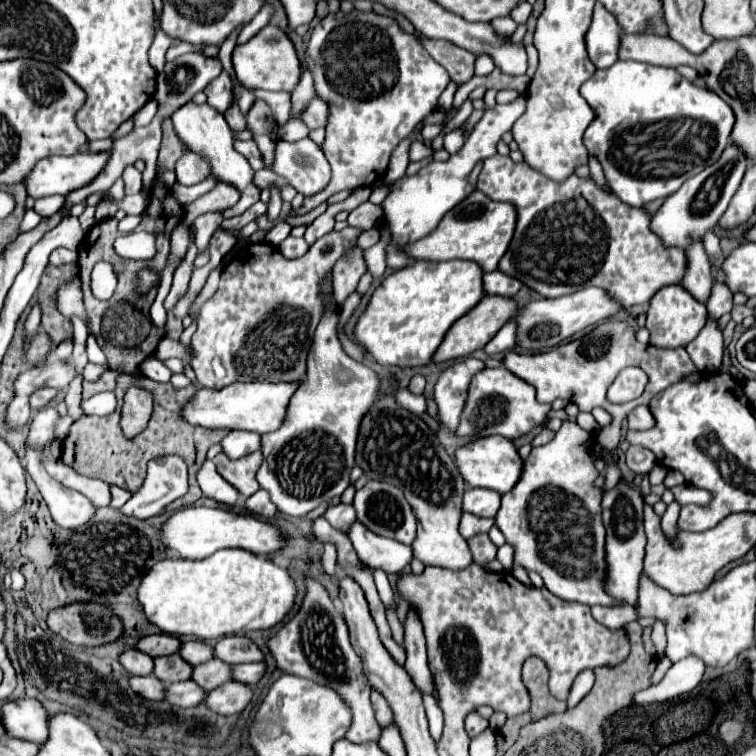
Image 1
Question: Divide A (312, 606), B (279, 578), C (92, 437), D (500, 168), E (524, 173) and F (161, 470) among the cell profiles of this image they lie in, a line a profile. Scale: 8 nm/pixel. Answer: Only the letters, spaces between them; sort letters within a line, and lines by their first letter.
A
B
C
D E
F

